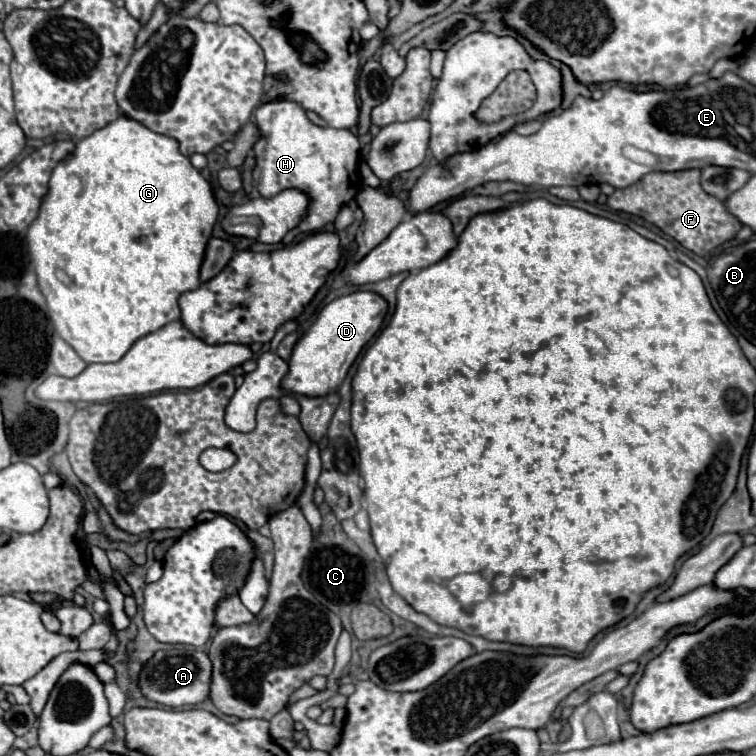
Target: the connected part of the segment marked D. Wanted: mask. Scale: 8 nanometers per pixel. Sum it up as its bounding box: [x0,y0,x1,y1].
[281,291,387,397]

